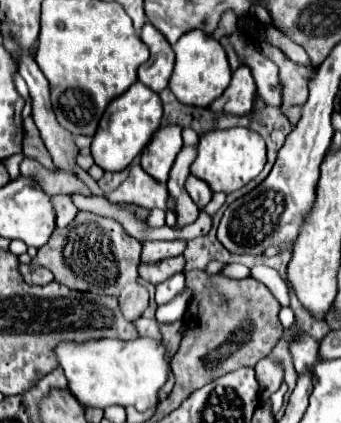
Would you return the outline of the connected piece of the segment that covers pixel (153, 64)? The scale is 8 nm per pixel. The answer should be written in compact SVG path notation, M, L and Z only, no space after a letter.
M146 23L142 27L140 39L148 45L150 59L144 65L140 65L138 79L146 87L150 87L152 91L160 93L168 85L168 79L170 79L170 73L172 73L172 67L174 67L174 51L172 51L172 45L150 23Z

